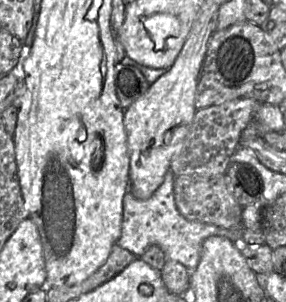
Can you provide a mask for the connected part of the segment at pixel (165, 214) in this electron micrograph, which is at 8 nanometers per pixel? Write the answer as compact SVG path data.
M171 169L165 174L163 183L146 200L135 198L128 190L123 199L123 218L121 235L116 244L140 258L152 244L161 247L166 261L176 261L183 264L188 273L195 270L199 264L202 244L210 236L218 235L239 244L243 236L243 227L239 229L225 229L212 224L187 220L181 215L175 204L174 174Z

